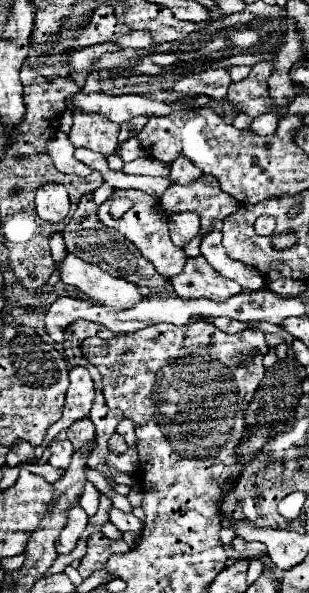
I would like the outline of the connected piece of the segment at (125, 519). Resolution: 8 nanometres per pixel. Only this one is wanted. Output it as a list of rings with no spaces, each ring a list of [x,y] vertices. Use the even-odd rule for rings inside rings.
[[[112,507],[110,521],[112,521],[122,533],[126,533],[126,531],[140,533],[140,531],[142,531],[142,523],[140,523],[140,519],[138,519],[134,513],[124,513],[124,511],[116,509],[116,507]]]

